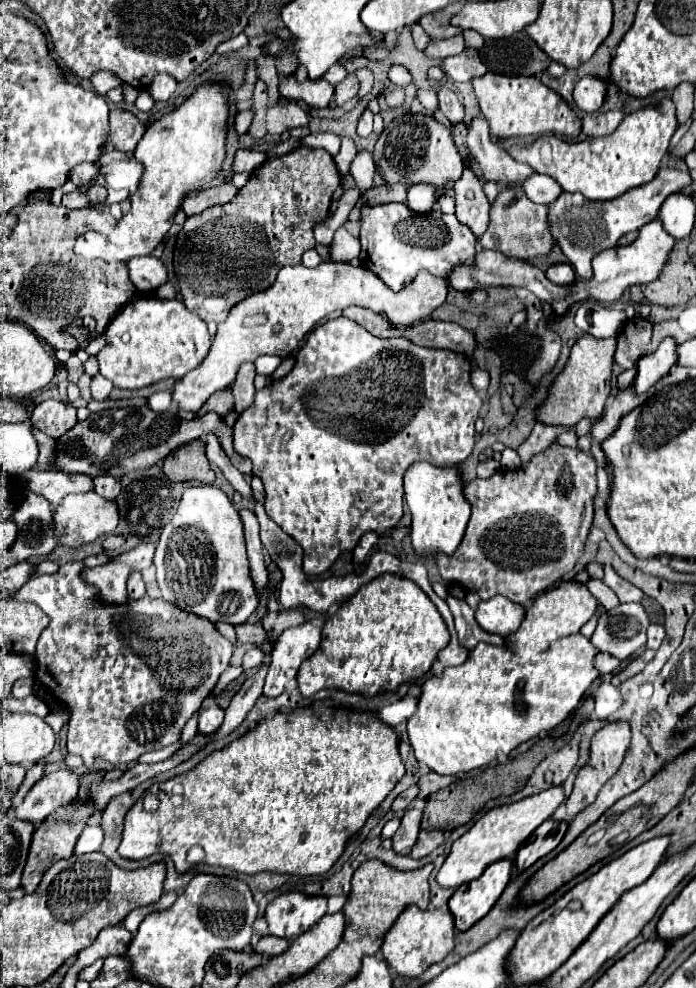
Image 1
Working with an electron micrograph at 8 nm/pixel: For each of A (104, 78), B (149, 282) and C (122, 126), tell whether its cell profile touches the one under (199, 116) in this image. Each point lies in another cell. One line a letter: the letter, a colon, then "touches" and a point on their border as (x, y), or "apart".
A: apart
B: touches (138, 256)
C: touches (141, 137)

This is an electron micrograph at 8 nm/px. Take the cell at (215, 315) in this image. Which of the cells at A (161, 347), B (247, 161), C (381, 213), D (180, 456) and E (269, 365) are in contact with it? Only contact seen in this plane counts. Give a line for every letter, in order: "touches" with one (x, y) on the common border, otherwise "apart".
A: touches (192, 311)
B: touches (258, 165)
C: apart
D: apart
E: apart

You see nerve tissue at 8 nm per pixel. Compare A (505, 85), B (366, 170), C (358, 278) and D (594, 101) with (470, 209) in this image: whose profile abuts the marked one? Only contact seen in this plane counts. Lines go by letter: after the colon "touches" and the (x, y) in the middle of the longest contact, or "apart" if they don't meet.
A: apart
B: apart
C: apart
D: apart

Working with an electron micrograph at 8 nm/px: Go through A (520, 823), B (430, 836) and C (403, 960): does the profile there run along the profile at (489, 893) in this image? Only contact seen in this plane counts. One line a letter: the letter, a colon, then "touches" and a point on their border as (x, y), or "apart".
A: touches (485, 869)
B: apart
C: touches (453, 918)

